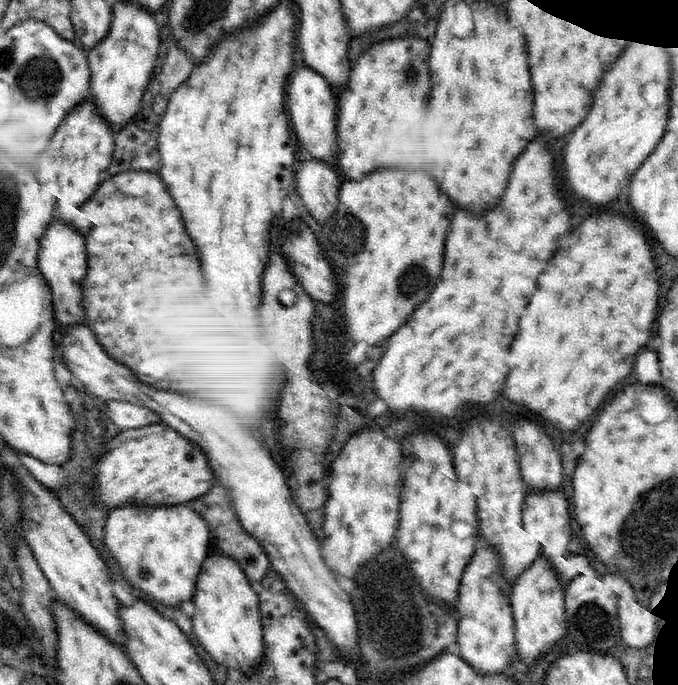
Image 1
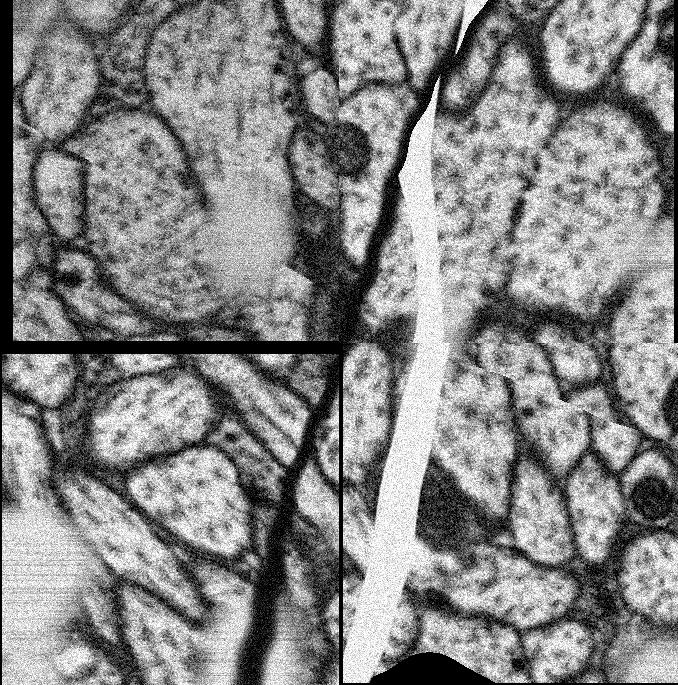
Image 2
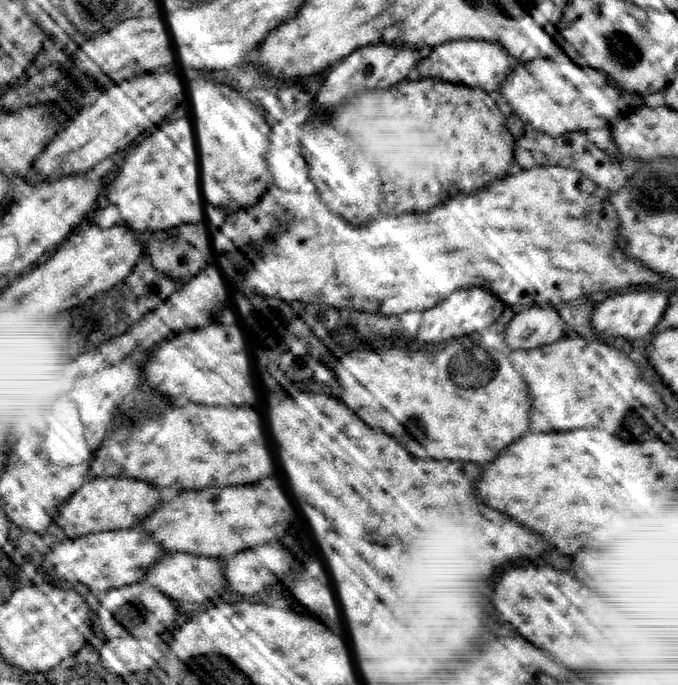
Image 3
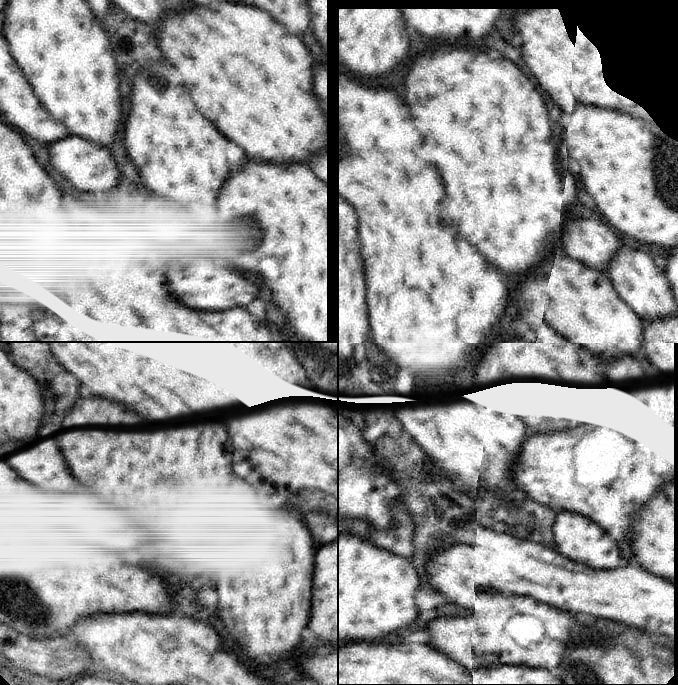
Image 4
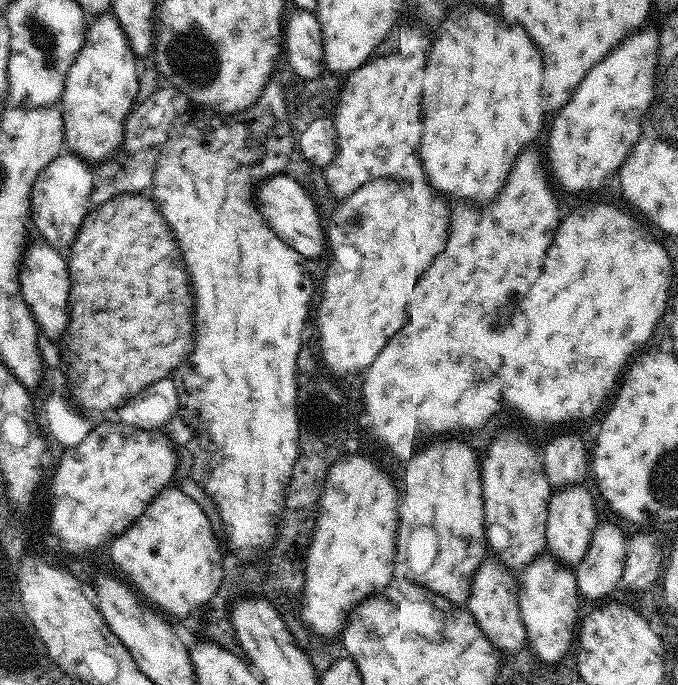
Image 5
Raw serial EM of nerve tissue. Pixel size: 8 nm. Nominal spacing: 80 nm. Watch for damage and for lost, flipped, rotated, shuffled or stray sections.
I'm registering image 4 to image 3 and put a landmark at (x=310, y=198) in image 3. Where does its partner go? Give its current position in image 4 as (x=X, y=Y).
(x=243, y=462)

